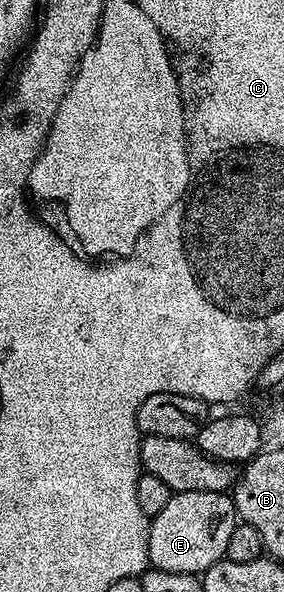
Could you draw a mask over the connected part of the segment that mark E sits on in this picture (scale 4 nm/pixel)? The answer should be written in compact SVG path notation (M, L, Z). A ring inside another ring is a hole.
M214 491L173 493L170 503L166 503L165 509L158 511L158 515L151 518L148 527L149 566L162 571L203 575L210 567L225 560L226 543L230 543L230 531L234 531L236 524L238 524L236 505L228 493L215 493Z

